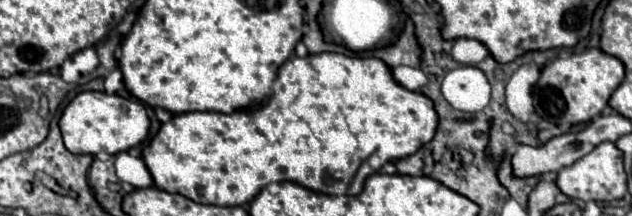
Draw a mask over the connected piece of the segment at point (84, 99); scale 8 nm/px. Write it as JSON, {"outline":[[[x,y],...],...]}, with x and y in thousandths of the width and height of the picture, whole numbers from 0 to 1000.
{"outline":[[[127,426],[111,481],[101,500],[95,546],[95,611],[101,667],[117,713],[158,713],[168,704],[174,722],[206,694],[209,676],[222,667],[237,593],[237,556],[231,500],[215,472],[193,454],[187,435],[165,435],[165,426]]]}

